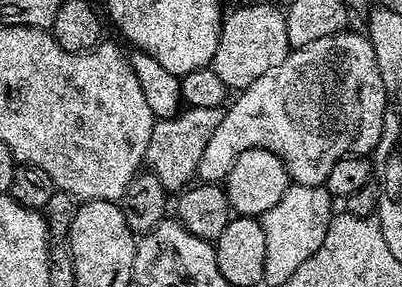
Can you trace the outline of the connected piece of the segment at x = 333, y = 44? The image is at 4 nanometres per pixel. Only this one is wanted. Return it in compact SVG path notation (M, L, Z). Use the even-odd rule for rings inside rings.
M353 29L290 50L283 65L251 81L251 85L243 88L238 95L241 96L233 104L230 102L225 107L225 116L223 121L219 121L219 129L215 129L211 141L207 141L207 149L203 149L196 173L200 182L221 183L233 168L239 153L247 149L267 149L283 161L290 180L296 186L320 187L337 159L342 159L344 155L368 156L376 151L383 133L385 90L379 65L375 61L375 49L368 34L356 35Z

